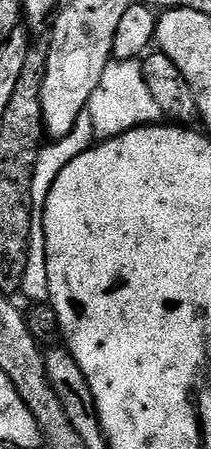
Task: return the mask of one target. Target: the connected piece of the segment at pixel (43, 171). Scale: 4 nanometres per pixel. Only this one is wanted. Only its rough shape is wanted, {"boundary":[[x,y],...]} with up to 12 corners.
{"boundary":[[84,112],[68,135],[43,144],[32,179],[28,266],[20,290],[50,300],[44,207],[56,175],[95,144]]}

